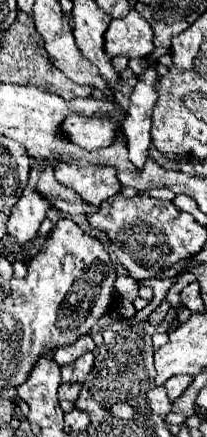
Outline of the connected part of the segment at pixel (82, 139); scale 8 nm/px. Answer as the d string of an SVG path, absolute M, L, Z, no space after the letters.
M70 115L62 125L62 135L66 135L70 141L78 143L82 149L98 149L106 147L116 137L116 121L112 119L100 119L100 117L80 117Z

